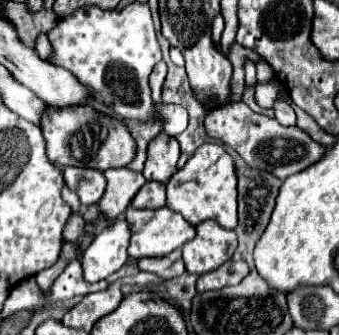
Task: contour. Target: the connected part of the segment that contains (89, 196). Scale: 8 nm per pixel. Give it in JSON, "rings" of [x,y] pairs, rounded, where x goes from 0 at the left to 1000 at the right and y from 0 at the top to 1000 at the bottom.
{"rings":[[[189,499],[189,540],[206,570],[236,588],[248,618],[289,606],[313,564],[313,528],[301,510],[248,504],[248,499]]]}

